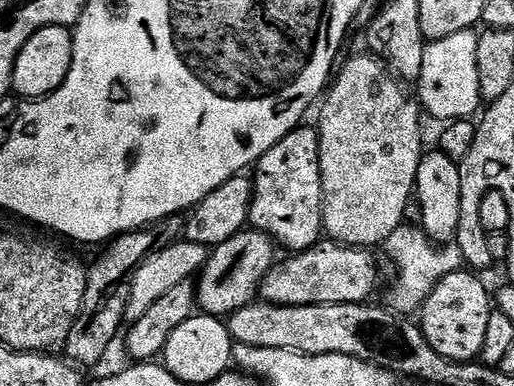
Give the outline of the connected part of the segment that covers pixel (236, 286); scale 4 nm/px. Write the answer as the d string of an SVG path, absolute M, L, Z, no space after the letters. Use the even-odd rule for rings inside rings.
M245 227L238 235L226 239L226 243L215 246L198 274L196 297L199 308L207 316L227 319L242 307L253 304L262 287L262 279L266 279L278 260L276 252L276 242L251 227Z

